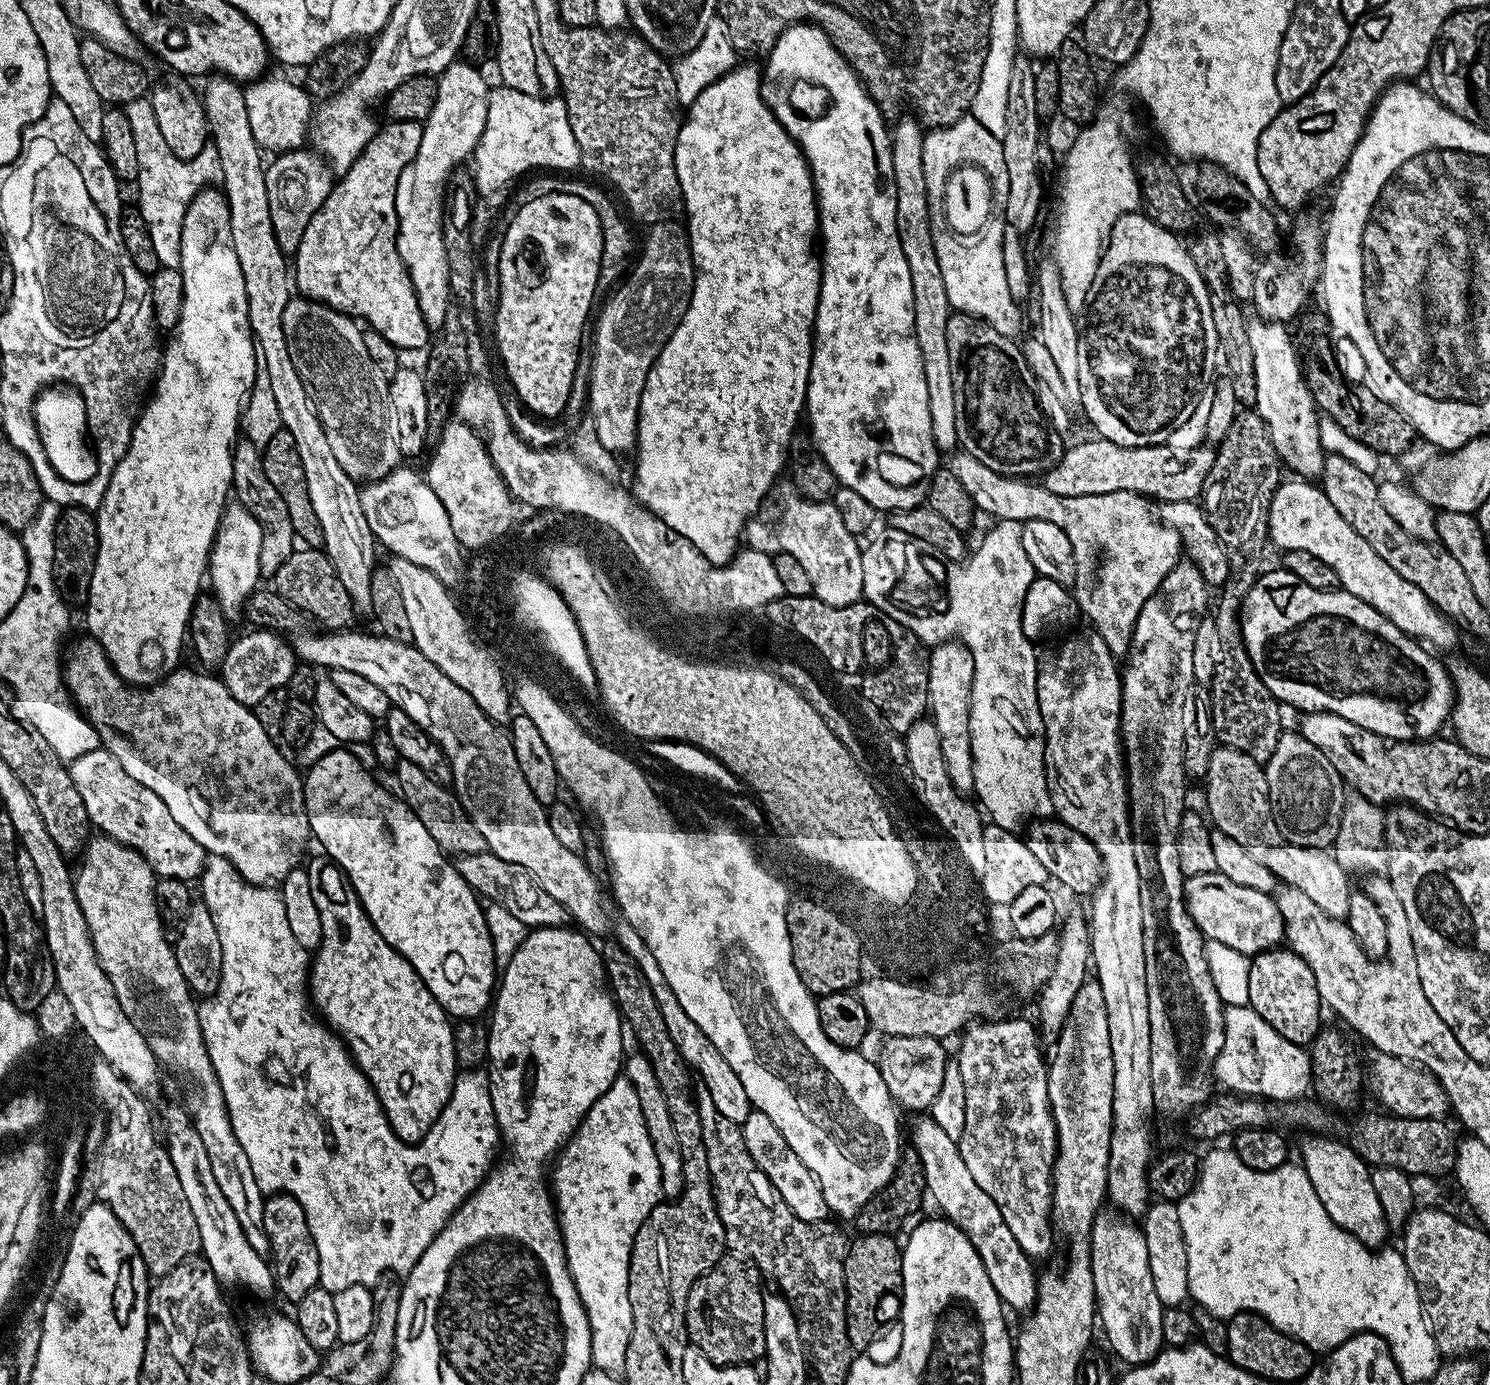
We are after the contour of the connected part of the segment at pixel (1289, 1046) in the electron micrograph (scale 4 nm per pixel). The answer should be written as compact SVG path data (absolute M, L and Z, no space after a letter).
M1227 1005L1224 1009L1224 1038L1222 1050L1213 1064L1213 1077L1237 1095L1247 1095L1274 1101L1292 1101L1303 1099L1312 1085L1311 1053L1300 1044L1292 1043L1289 1039L1278 1034L1251 1005Z

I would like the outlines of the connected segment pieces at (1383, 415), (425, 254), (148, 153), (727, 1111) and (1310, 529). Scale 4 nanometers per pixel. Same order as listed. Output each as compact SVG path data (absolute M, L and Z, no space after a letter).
M1325 332L1313 334L1312 345L1308 348L1308 361L1305 359L1302 364L1302 376L1317 409L1323 415L1334 418L1334 422L1338 422L1338 426L1342 426L1346 434L1358 438L1358 442L1370 446L1381 457L1399 457L1414 441L1411 422L1398 409L1390 406L1390 402L1386 402L1377 392L1372 391L1367 383L1348 384L1339 362L1336 361L1336 352L1332 349L1333 337Z
M453 62L450 67L445 68L443 72L439 73L437 84L437 100L433 106L433 110L423 122L424 133L422 134L422 142L418 146L418 154L414 154L412 161L406 166L406 170L402 170L402 174L398 178L398 190L396 191L396 245L398 246L398 254L402 258L404 267L408 269L410 274L410 282L414 286L414 294L418 298L418 310L422 310L422 318L427 322L429 329L438 330L444 325L446 314L450 310L448 303L453 303L454 297L450 290L450 274L448 273L448 263L446 262L446 246L442 242L442 226L444 225L444 210L446 207L446 189L448 187L448 177L453 172L461 167L460 164L464 159L466 161L473 155L476 149L476 144L479 142L480 135L486 126L487 102L488 93L490 91L490 84L487 79L484 79L480 73L479 67L472 62Z
M141 98L130 102L126 105L126 111L130 131L134 134L134 146L138 150L138 174L134 187L140 195L138 207L146 222L146 230L150 230L150 243L158 254L160 267L179 268L186 210L193 198L211 185L208 184L211 180L221 179L218 154L215 147L205 146L192 160L179 160L170 146L166 146L162 130L158 130L158 118L154 118L151 99Z
M623 922L617 924L615 943L624 948L626 954L630 954L630 958L634 958L634 962L642 970L646 982L650 982L650 990L654 990L654 998L658 1002L658 1006L662 1010L662 1018L666 1022L666 1030L670 1034L670 1038L674 1038L681 1060L688 1065L689 1069L695 1070L698 1076L698 1071L700 1071L701 1078L708 1083L707 1095L714 1102L718 1112L725 1115L726 1118L730 1118L730 1122L743 1126L748 1115L754 1111L750 1098L746 1096L746 1086L742 1086L742 1082L739 1080L738 1074L734 1074L730 1062L726 1062L726 1058L722 1058L722 1054L718 1054L718 1050L712 1045L710 1038L706 1038L706 1034L702 1034L702 1030L698 1030L698 1026L694 1026L694 1022L686 1016L686 1010L682 1010L682 1006L678 1006L678 998L674 998L674 990L670 990L670 986L662 978L662 970L658 966L658 961L655 960L654 953L650 951L650 946L646 946L646 942L638 934L638 930L634 930L634 926Z
M1304 478L1291 479L1285 479L1278 485L1268 507L1269 541L1273 545L1276 543L1280 550L1306 550L1314 554L1314 558L1322 558L1322 562L1338 574L1343 591L1374 606L1374 610L1390 618L1390 622L1394 622L1394 626L1406 635L1433 649L1454 647L1457 625L1443 612L1437 612L1418 586L1406 582L1397 572L1390 570L1374 550L1370 550L1370 542L1366 542L1366 538L1362 538L1362 534L1358 534L1358 530L1354 530L1338 510L1334 510L1323 488Z

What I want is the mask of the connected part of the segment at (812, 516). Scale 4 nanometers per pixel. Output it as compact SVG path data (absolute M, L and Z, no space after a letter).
M790 482L777 483L771 493L774 502L765 500L756 515L744 525L742 536L747 547L769 554L794 554L810 577L813 596L830 606L857 603L865 595L862 566L866 556L862 544L860 548L861 541L846 530L842 514L838 514L837 509L832 512L804 512L806 502L790 506L788 490Z

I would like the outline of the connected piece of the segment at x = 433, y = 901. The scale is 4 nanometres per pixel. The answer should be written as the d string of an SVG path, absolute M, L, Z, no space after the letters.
M344 746L318 758L303 777L309 833L315 843L317 840L324 847L321 848L323 855L335 860L378 934L382 934L390 947L414 966L426 990L430 990L449 1017L460 1020L480 1018L483 1012L485 1015L489 1011L498 984L485 909L462 874L458 874L455 863L441 852L438 842L430 838L430 830L418 822L414 810L410 810L403 799L392 797L372 775L355 751Z

